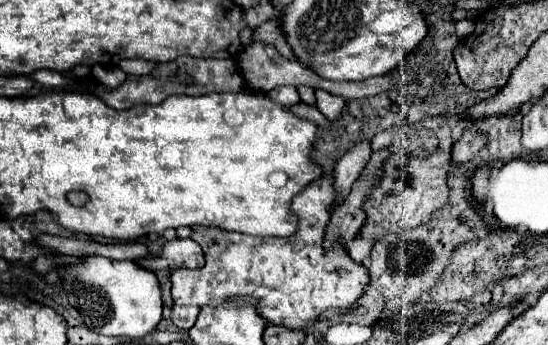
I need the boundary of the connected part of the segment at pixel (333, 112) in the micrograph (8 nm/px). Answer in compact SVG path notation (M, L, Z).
M321 89L315 91L315 97L317 97L317 109L325 117L329 117L329 119L335 121L341 115L341 109L345 105L345 99L343 97L335 97L335 95L331 95L327 91L321 91Z

